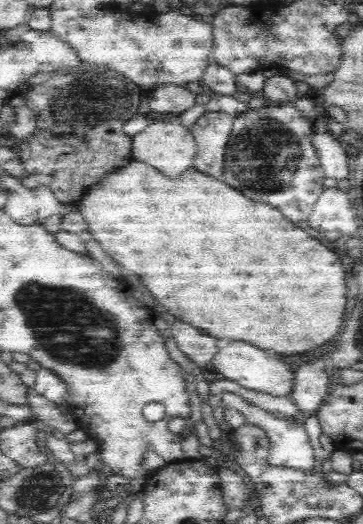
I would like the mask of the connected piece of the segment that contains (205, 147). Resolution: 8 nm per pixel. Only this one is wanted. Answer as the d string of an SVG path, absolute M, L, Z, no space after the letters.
M205 112L195 122L195 126L191 128L197 142L197 154L193 158L195 170L211 174L219 180L225 178L225 158L233 132L233 122L235 118L231 114L221 112Z

